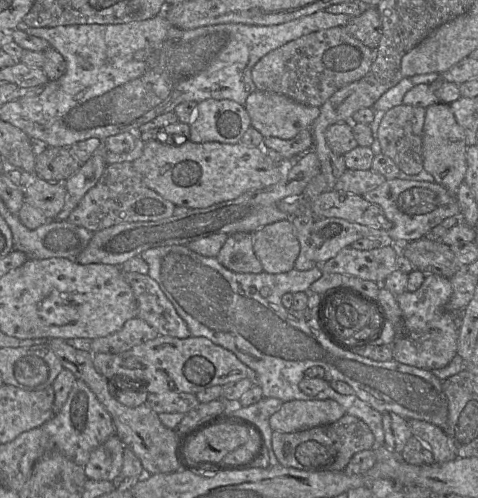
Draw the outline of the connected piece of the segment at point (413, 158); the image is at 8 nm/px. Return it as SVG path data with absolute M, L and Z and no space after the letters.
M400 104L385 112L378 129L381 153L394 161L405 174L415 175L423 168L423 127L425 108Z

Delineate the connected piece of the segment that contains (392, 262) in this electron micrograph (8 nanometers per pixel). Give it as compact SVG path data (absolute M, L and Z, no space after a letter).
M394 243L372 250L357 250L349 246L316 267L323 273L345 274L383 283L386 277L397 269L396 259L399 254L402 253Z

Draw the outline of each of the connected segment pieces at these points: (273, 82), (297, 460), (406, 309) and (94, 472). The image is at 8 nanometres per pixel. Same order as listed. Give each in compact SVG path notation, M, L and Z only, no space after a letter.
M334 27L301 36L270 51L254 65L251 76L257 91L274 92L320 108L336 91L363 78L373 61L372 49L348 34L345 27Z
M345 414L339 420L292 433L273 431L272 448L279 464L304 471L344 471L358 452L373 449L375 438L361 419Z
M437 274L425 275L416 291L395 295L402 312L402 334L396 334L393 341L392 360L429 371L451 362L458 349L458 318L446 310L451 295L450 279Z
M113 435L97 447L83 467L87 479L116 482L121 478L124 445Z

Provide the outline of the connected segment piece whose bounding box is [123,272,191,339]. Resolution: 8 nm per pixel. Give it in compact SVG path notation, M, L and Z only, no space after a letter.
M123 272L137 302L137 316L162 336L188 338L191 336L186 322L179 316L172 302L159 284L148 274Z

